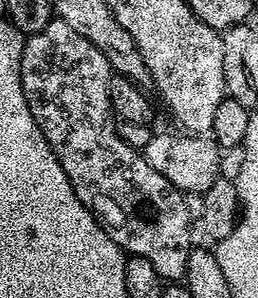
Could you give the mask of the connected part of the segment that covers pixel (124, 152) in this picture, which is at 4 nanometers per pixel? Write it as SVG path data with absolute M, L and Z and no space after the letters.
M55 17L45 29L25 39L25 48L21 54L23 93L43 137L47 137L59 165L63 165L63 173L67 173L75 195L100 219L102 227L121 246L122 251L147 257L147 261L155 265L155 269L166 281L184 280L191 250L191 222L186 196L159 170L153 169L144 154L131 149L131 145L119 137L118 120L113 114L109 96L110 74L107 57L103 57L103 53L99 53L99 49L95 49L87 37L79 37L79 33L75 33L67 21Z

